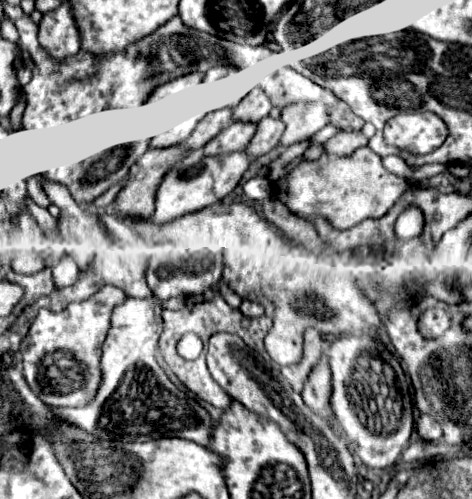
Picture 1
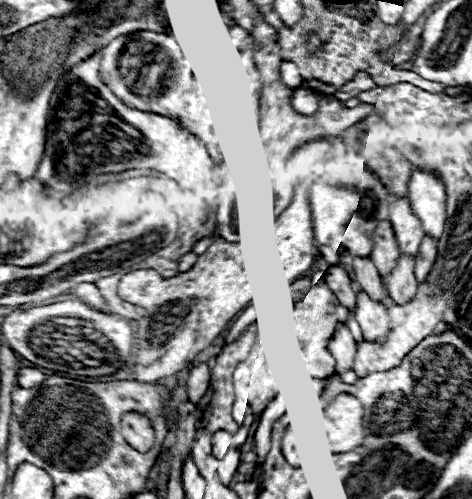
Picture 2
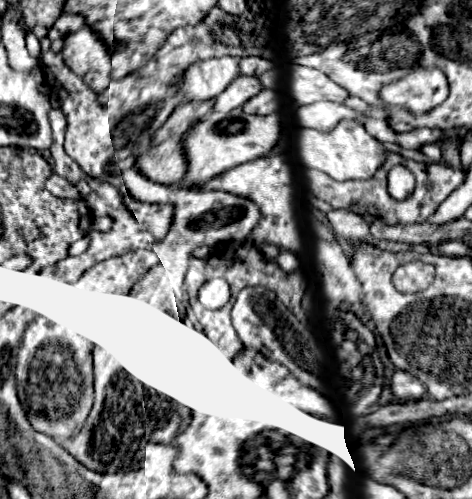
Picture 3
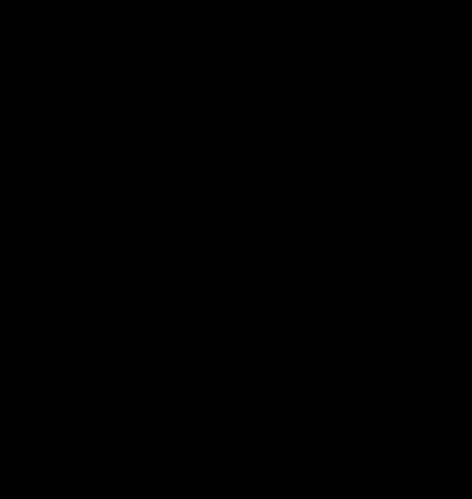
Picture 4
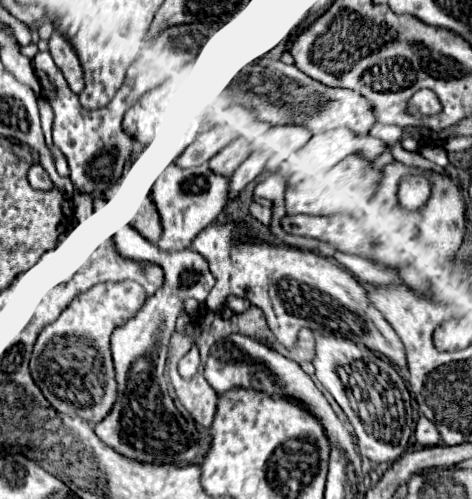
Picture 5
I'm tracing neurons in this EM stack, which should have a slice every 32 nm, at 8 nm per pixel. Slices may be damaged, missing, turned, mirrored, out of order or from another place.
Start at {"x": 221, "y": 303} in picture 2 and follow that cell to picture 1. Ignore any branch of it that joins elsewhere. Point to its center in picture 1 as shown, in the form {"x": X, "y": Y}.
{"x": 297, "y": 286}

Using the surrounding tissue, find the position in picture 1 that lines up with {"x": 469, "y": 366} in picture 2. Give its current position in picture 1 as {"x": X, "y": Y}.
{"x": 302, "y": 10}

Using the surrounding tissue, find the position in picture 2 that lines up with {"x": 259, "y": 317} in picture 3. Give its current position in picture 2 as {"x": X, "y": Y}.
{"x": 146, "y": 229}

